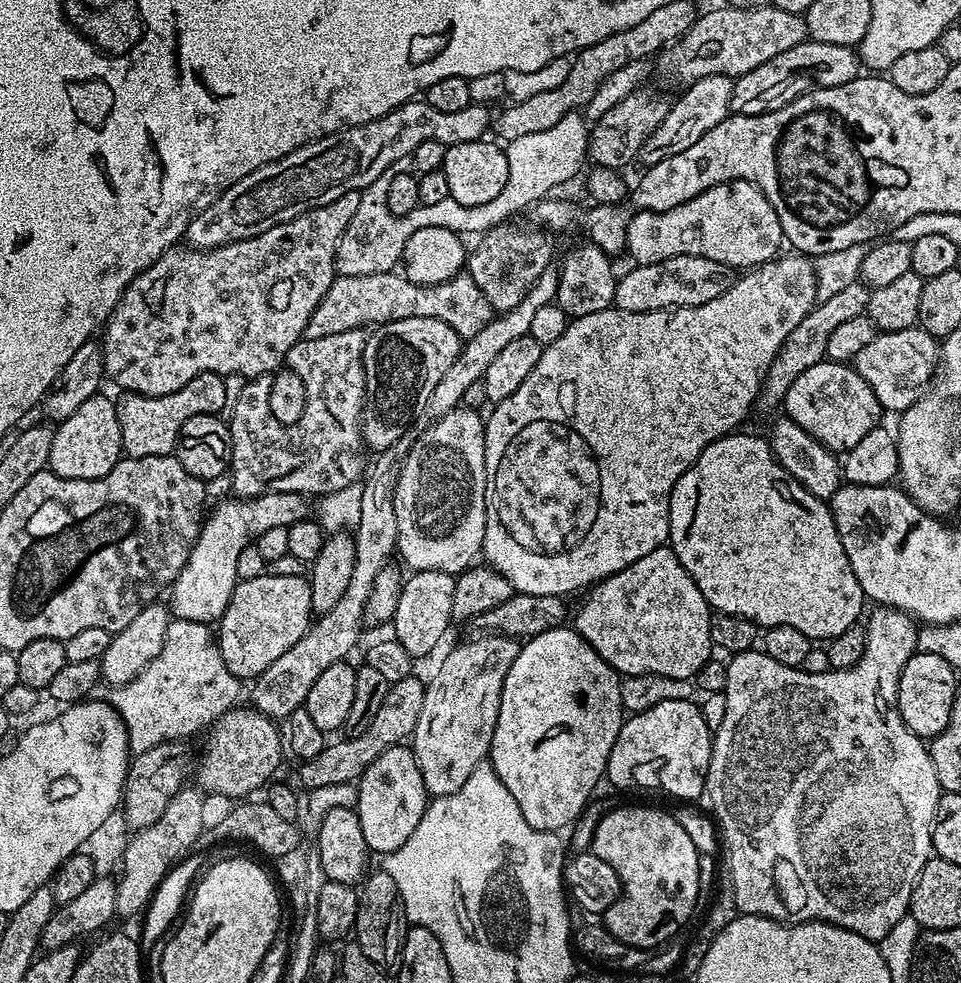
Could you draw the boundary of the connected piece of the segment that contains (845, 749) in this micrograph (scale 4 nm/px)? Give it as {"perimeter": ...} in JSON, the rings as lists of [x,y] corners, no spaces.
{"perimeter":[[[876,606],[871,610],[872,617],[866,623],[866,650],[853,668],[841,672],[829,670],[822,674],[810,674],[803,667],[782,666],[782,662],[774,662],[774,658],[770,658],[762,650],[737,652],[727,661],[728,677],[723,691],[726,694],[726,719],[722,721],[722,726],[718,726],[712,738],[706,800],[712,803],[711,811],[722,837],[723,847],[728,847],[728,868],[732,871],[730,887],[737,909],[743,915],[765,916],[768,920],[790,924],[827,922],[856,932],[867,940],[879,942],[886,938],[902,917],[909,915],[908,907],[918,874],[922,874],[922,866],[926,866],[926,862],[934,855],[932,823],[942,789],[938,774],[934,774],[925,741],[904,725],[900,711],[896,708],[900,671],[902,666],[906,666],[912,653],[917,651],[917,621],[896,608]]]}

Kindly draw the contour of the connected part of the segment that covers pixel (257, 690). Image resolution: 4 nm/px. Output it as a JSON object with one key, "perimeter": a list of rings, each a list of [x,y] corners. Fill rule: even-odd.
{"perimeter":[[[403,436],[394,446],[379,449],[377,460],[371,461],[362,483],[362,508],[354,529],[356,553],[354,554],[354,575],[346,586],[346,594],[328,612],[321,612],[313,619],[307,634],[298,638],[282,658],[278,658],[261,676],[256,677],[252,688],[251,707],[264,716],[287,718],[291,712],[304,707],[306,694],[314,686],[317,678],[329,666],[341,663],[352,652],[352,647],[360,640],[360,627],[366,624],[368,599],[381,570],[389,567],[388,560],[398,548],[398,517],[394,514],[394,490],[396,479],[408,451],[412,449],[413,437]]]}

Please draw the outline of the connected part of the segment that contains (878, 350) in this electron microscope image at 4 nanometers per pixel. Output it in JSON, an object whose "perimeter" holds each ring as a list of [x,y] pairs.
{"perimeter":[[[922,327],[877,331],[876,337],[863,350],[858,350],[854,361],[856,373],[866,378],[866,386],[874,390],[881,409],[885,413],[899,414],[931,385],[940,363],[940,344]]]}

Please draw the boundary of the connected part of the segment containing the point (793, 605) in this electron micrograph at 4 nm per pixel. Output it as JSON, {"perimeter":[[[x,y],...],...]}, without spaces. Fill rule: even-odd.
{"perimeter":[[[743,431],[722,434],[717,440],[711,440],[697,460],[674,481],[670,510],[666,513],[667,543],[674,550],[680,565],[690,574],[690,578],[694,578],[698,590],[702,590],[702,598],[706,598],[709,609],[731,616],[741,616],[764,630],[774,626],[794,626],[794,630],[802,630],[802,634],[806,634],[813,642],[830,641],[842,634],[842,630],[853,627],[859,621],[856,619],[859,618],[864,604],[866,605],[862,586],[858,586],[858,578],[854,578],[854,570],[850,570],[850,558],[846,558],[846,550],[842,550],[842,542],[834,526],[832,509],[825,501],[814,498],[814,494],[806,490],[806,486],[802,486],[794,478],[790,478],[790,474],[786,474],[784,467],[776,462],[772,448],[763,435],[747,436]]]}

